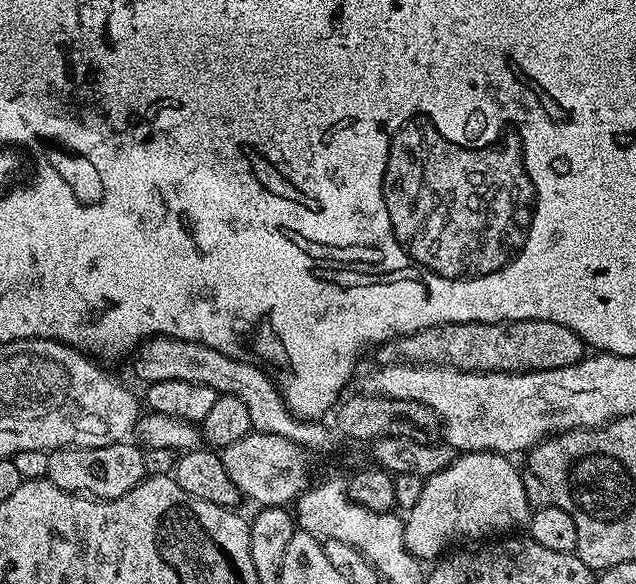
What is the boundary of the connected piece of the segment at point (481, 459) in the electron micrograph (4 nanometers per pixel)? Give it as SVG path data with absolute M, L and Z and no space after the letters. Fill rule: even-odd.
M464 452L456 455L455 460L445 470L426 477L423 481L421 498L411 512L406 513L403 520L403 537L405 546L420 562L431 562L437 554L448 551L458 540L467 542L483 542L490 532L495 534L511 534L514 528L519 528L531 519L533 509L527 505L523 476L510 464L506 455L497 452Z

